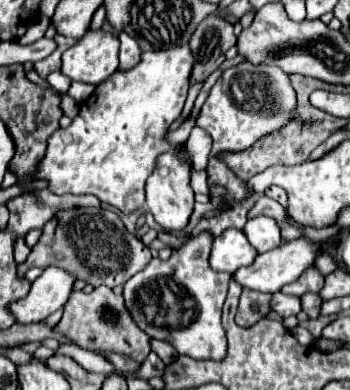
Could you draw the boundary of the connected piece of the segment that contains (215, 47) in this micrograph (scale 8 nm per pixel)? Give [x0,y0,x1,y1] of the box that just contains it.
[190,17,236,85]

